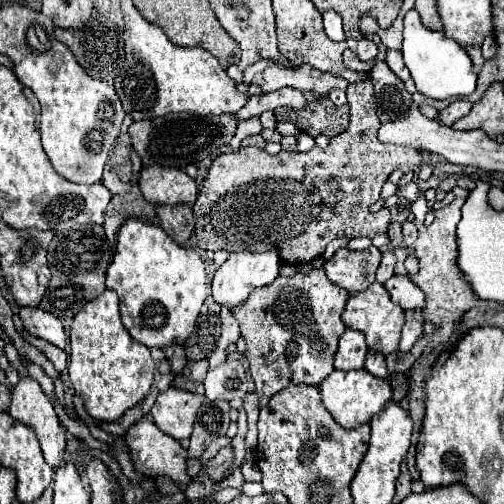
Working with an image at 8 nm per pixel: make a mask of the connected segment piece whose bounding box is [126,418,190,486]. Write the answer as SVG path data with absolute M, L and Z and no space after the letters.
M142 418L126 432L126 444L134 454L134 468L146 476L166 474L178 484L188 484L184 460L186 450L178 440L164 434L154 422Z

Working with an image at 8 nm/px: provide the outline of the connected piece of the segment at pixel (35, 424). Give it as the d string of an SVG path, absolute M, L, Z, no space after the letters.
M26 376L26 378L20 378L20 382L16 386L12 386L12 404L10 404L10 410L8 414L12 418L16 418L18 422L30 426L38 440L40 440L40 448L42 448L42 454L44 454L44 460L52 466L52 468L58 468L62 462L64 462L64 448L66 448L66 430L62 428L54 408L52 408L52 402L48 400L48 396L42 392L40 384Z

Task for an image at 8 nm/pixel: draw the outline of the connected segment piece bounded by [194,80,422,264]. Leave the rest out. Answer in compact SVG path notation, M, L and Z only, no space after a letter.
M372 82L350 84L348 106L350 106L350 126L346 132L334 136L326 148L314 146L310 152L280 152L270 156L260 148L240 148L238 152L228 152L218 156L204 180L204 188L198 192L194 202L196 218L196 240L204 250L226 250L226 252L264 252L278 250L280 260L288 264L308 262L320 258L326 244L338 236L368 236L386 234L390 226L390 212L372 214L370 206L380 198L382 184L388 180L390 172L404 164L404 172L414 172L422 158L416 148L380 144L376 138L378 116L376 116L376 98L372 94Z

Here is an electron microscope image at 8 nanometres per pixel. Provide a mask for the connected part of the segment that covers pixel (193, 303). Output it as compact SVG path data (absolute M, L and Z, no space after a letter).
M130 218L118 232L116 254L106 272L106 288L116 290L122 322L132 338L148 348L166 348L172 342L184 344L194 332L208 280L196 250L178 246L160 226Z

